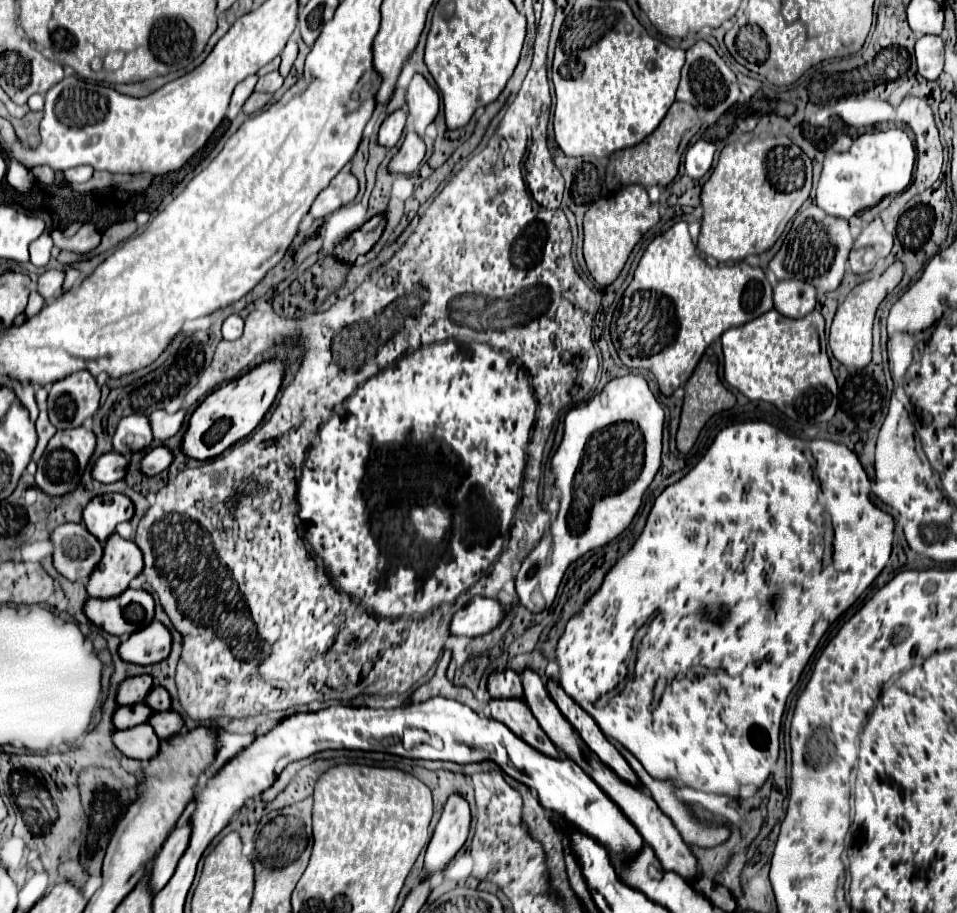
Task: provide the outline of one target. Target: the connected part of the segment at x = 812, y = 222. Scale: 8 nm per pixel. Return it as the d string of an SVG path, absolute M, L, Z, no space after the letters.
M812 204L796 214L780 252L770 262L770 270L776 274L778 280L794 278L794 280L804 280L816 288L836 290L842 282L852 242L854 238L850 236L846 220L834 218L824 210L820 210L816 204Z

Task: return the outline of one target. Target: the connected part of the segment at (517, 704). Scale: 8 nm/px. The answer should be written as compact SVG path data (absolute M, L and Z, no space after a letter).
M504 698L504 700L490 700L492 718L506 724L518 738L522 738L526 744L536 748L538 752L558 758L558 748L554 748L552 740L538 728L538 720L530 716L530 708L520 698Z

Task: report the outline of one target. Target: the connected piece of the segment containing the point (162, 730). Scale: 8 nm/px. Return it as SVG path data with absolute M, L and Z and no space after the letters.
M154 712L148 718L148 724L160 738L170 738L184 728L184 722L176 712Z

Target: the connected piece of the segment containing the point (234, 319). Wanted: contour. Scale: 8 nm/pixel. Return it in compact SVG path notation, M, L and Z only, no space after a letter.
M238 314L228 316L224 320L224 324L222 324L222 336L224 336L224 340L236 340L238 336L242 336L242 324L244 324L244 320Z

